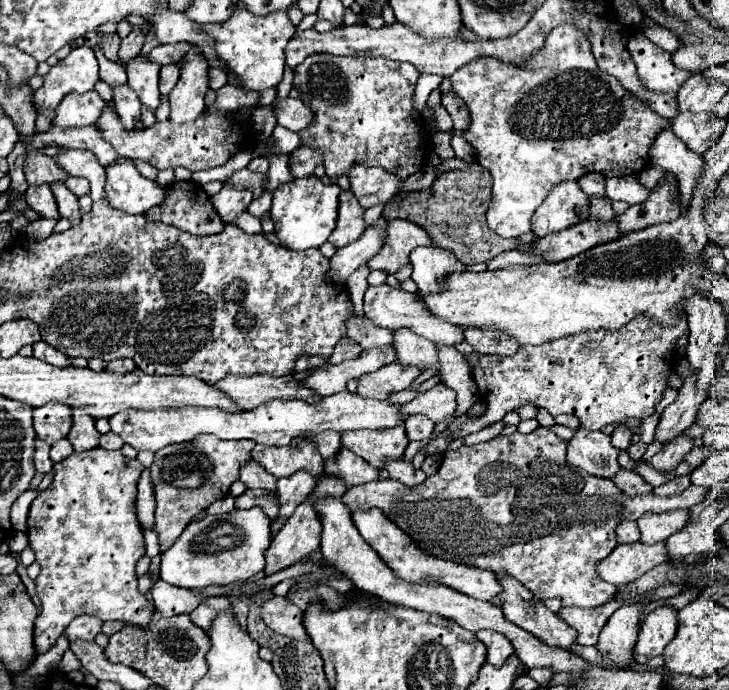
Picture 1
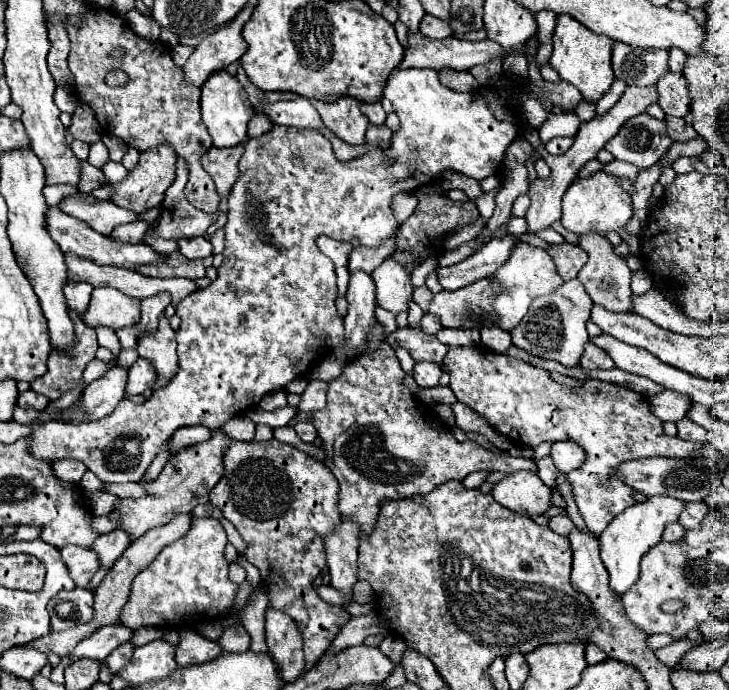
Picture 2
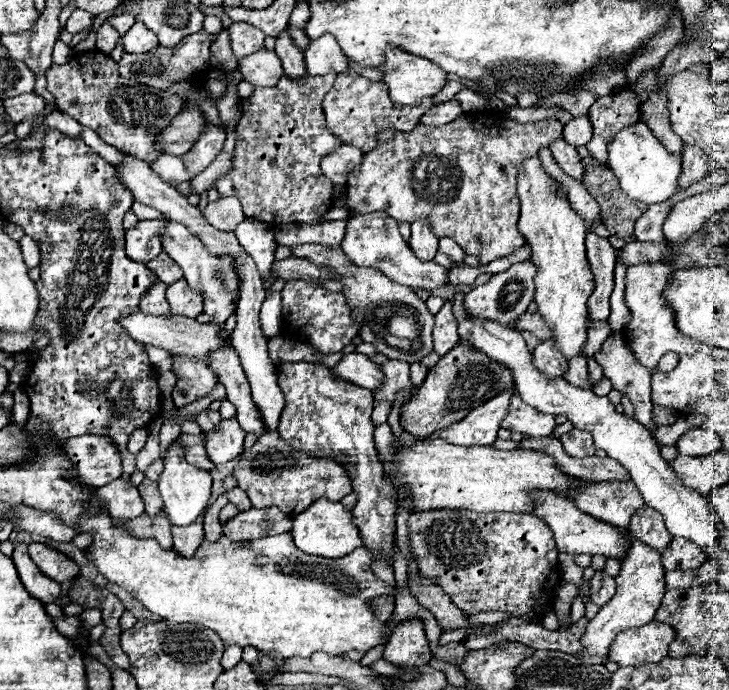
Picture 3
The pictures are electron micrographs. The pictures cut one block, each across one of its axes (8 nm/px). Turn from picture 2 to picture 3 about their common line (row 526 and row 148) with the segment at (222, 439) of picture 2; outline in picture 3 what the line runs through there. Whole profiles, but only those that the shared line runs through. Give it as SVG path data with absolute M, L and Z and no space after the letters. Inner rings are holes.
M96 48L76 52L68 64L52 64L46 72L46 90L54 94L60 112L92 128L106 144L144 162L152 162L160 156L160 152L154 150L154 136L166 128L184 106L184 100L176 96L122 78L116 62Z

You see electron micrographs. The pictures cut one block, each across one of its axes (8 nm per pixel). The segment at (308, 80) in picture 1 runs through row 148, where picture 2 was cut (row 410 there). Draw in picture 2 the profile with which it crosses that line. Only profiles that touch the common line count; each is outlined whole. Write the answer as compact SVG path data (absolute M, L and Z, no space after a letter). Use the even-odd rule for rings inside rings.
M384 342L380 350L350 360L350 364L344 366L342 376L328 382L326 408L312 414L312 422L318 430L318 436L324 442L324 450L328 452L324 464L340 482L338 510L340 514L358 520L362 534L368 534L374 528L382 500L402 500L408 496L426 494L448 480L464 480L470 472L476 470L500 470L506 474L520 470L538 470L534 460L514 458L510 454L500 456L482 448L474 440L458 442L446 424L438 422L436 418L430 418L430 422L426 422L420 402L410 394L408 386L404 384L404 376L406 374L400 368L394 348L390 348L388 342Z

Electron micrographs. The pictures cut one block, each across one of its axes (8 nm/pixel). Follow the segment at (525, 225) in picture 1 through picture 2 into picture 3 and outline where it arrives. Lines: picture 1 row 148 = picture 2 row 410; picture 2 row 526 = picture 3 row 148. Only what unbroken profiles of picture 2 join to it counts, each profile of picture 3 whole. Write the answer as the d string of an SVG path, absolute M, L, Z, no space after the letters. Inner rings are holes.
M622 90L614 96L598 98L590 110L588 118L592 122L594 134L590 144L586 146L592 158L606 164L606 144L614 138L616 132L628 128L640 120L638 100L630 90Z

